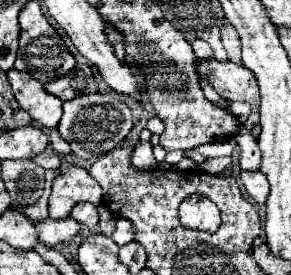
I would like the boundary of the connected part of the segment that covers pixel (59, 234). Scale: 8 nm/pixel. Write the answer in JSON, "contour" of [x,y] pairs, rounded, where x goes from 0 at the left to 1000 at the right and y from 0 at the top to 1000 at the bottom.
{"contour":[[[227,789],[227,796],[206,796],[206,804],[151,796],[151,804],[124,811],[124,833],[131,833],[137,876],[186,898],[192,884],[220,884],[220,876],[261,862],[268,840],[275,840],[275,811],[247,804],[247,789]]]}

